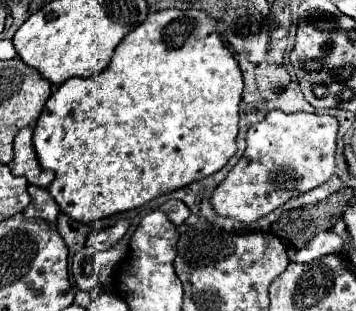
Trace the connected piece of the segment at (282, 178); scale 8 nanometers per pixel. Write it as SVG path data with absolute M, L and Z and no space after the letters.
M270 111L264 121L248 129L248 147L242 159L212 195L214 211L236 221L252 223L266 217L292 197L326 183L336 169L334 155L338 127L338 119L332 115Z

